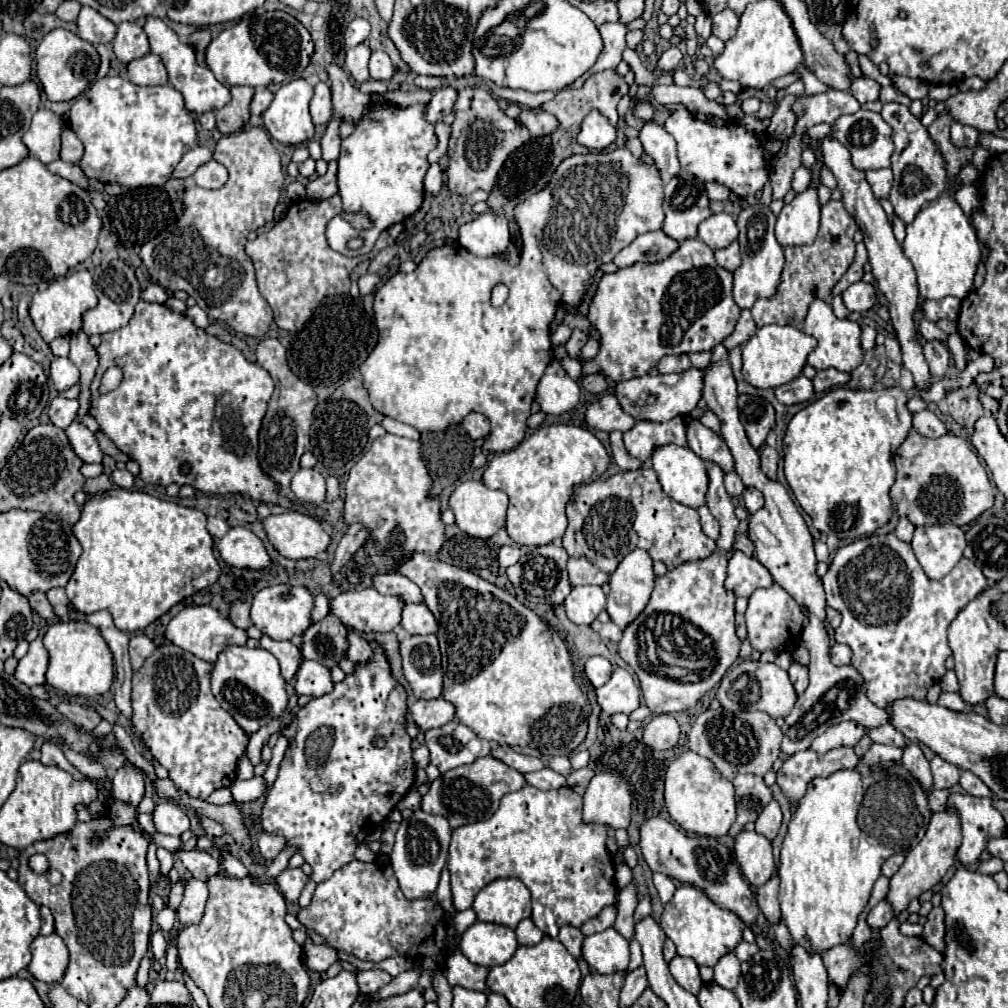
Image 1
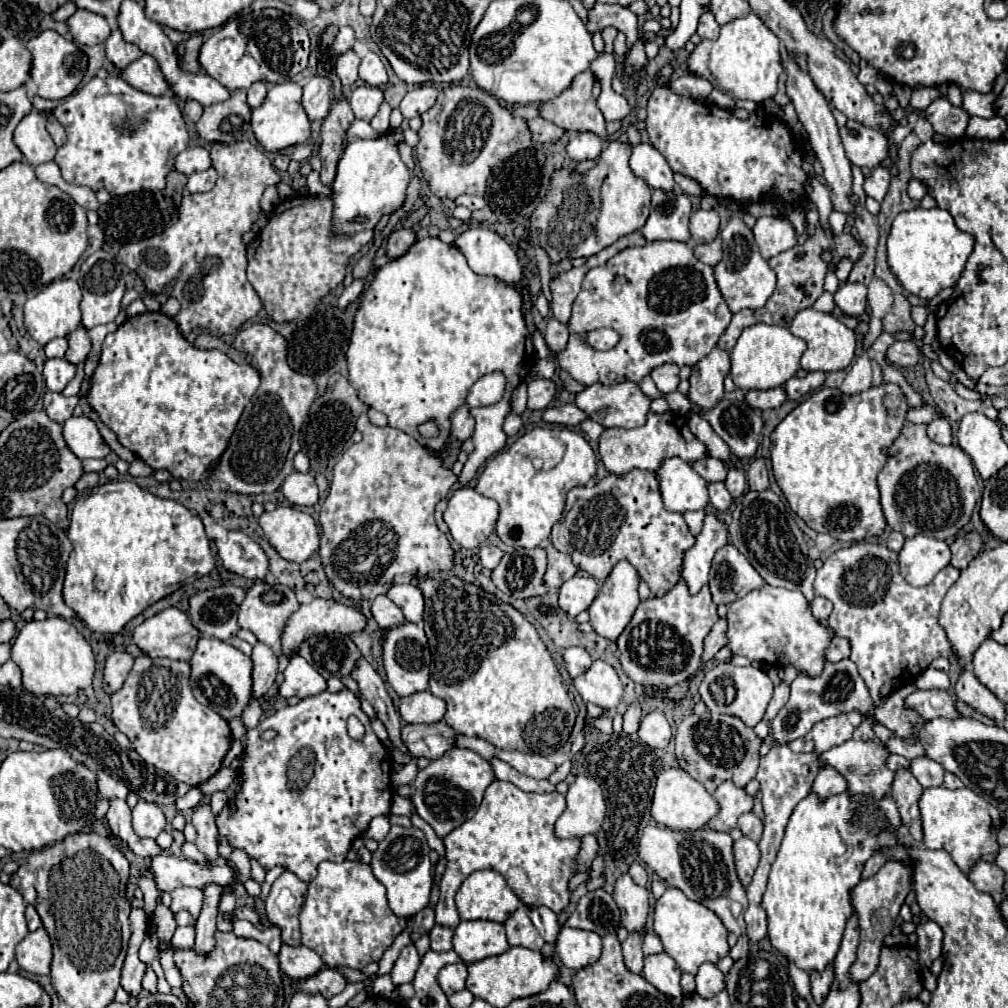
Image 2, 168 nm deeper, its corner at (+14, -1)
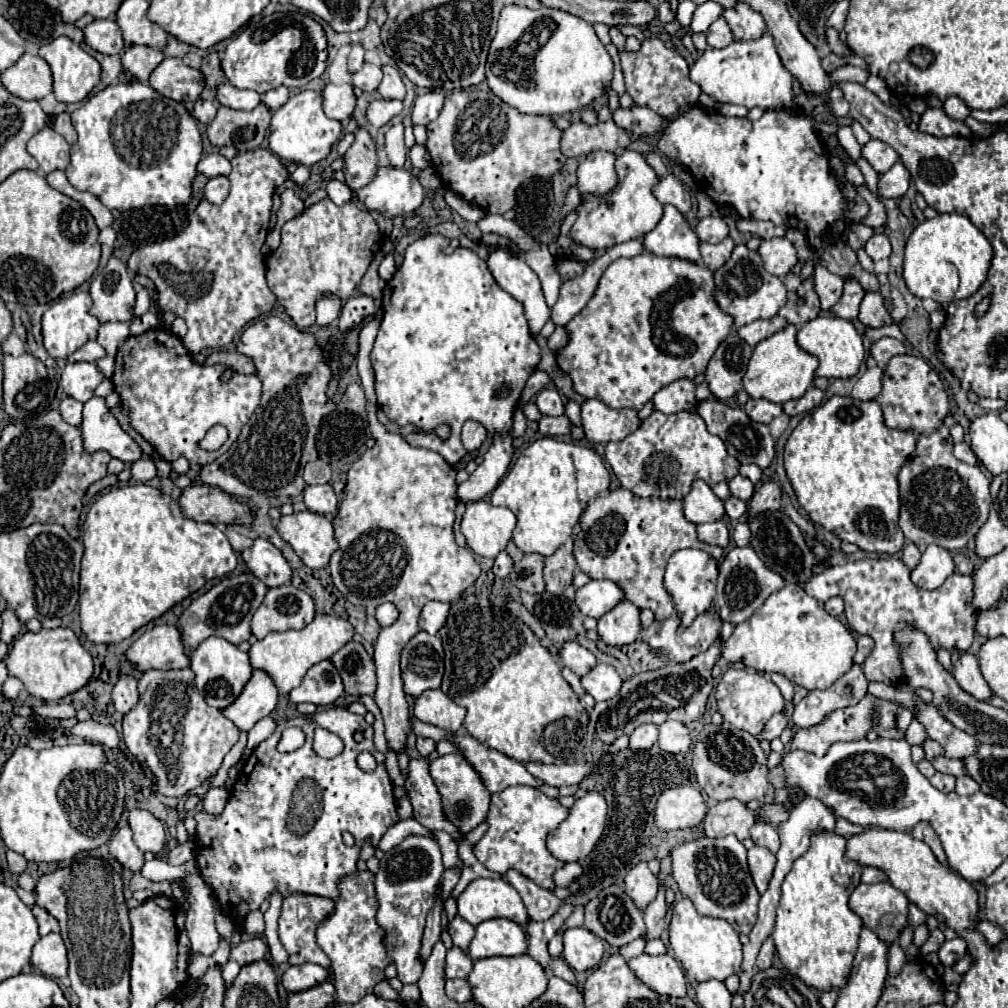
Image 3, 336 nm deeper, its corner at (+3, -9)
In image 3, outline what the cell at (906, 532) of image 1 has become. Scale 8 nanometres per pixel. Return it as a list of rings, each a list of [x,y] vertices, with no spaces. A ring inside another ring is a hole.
[[[907,541],[905,547],[901,549],[901,561],[903,561],[909,569],[913,569],[913,567],[919,563],[919,557],[921,557],[921,553],[919,553],[919,549],[915,547],[915,543]]]

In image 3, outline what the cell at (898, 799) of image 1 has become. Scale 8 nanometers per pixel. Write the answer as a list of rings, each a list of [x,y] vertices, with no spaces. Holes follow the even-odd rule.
[[[817,831],[811,835],[809,851],[795,859],[781,885],[777,923],[771,935],[781,963],[819,991],[841,989],[847,983],[863,927],[861,917],[849,909],[849,897],[861,883],[863,867],[857,861],[845,859],[845,849],[847,837],[835,831]]]

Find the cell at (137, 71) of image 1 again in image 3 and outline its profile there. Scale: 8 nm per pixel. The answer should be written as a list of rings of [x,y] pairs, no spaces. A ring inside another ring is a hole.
[[[165,57],[163,63],[153,69],[153,73],[149,77],[149,85],[157,93],[161,93],[161,95],[165,95],[165,97],[169,97],[173,101],[197,101],[199,99],[199,93],[203,89],[203,75],[201,75],[199,69],[187,67],[187,65],[183,65],[175,57]]]

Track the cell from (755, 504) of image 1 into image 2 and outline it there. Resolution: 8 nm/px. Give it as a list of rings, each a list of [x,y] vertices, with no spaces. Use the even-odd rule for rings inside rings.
[[[730,469],[730,471],[728,471],[728,477],[726,477],[726,481],[724,481],[724,485],[726,485],[726,489],[730,491],[730,495],[732,495],[734,499],[740,497],[740,495],[744,493],[744,489],[746,489],[744,471],[742,471],[742,469]]]

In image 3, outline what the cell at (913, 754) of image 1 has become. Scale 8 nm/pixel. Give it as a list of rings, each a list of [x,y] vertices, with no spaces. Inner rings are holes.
[[[917,823],[917,827],[913,827],[913,831],[909,831],[915,839],[927,843],[931,847],[931,851],[935,853],[935,857],[941,861],[941,863],[947,863],[945,859],[945,853],[943,853],[943,847],[941,847],[941,841],[937,839],[937,833],[933,831],[933,827],[929,827],[929,823]]]

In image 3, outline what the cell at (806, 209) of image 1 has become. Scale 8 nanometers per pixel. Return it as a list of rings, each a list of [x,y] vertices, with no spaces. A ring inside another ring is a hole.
[[[775,237],[775,239],[763,241],[759,247],[759,253],[765,269],[777,277],[783,277],[785,273],[789,273],[797,263],[797,249],[787,237]]]

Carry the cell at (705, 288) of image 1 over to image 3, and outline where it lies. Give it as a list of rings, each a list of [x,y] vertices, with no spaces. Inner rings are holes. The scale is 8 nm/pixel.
[[[649,251],[631,257],[631,259],[617,259],[613,261],[607,271],[603,273],[595,295],[591,297],[591,301],[567,323],[567,331],[569,331],[569,343],[565,349],[561,349],[557,353],[557,363],[559,367],[569,373],[569,377],[573,379],[573,389],[581,395],[585,395],[587,399],[601,399],[605,405],[613,407],[613,409],[623,409],[623,407],[631,407],[631,409],[641,409],[649,399],[653,399],[653,395],[663,389],[665,385],[669,385],[675,379],[695,379],[695,375],[705,373],[705,367],[709,363],[709,359],[713,357],[713,353],[717,351],[717,347],[729,337],[729,331],[733,327],[733,317],[727,315],[725,311],[721,311],[717,307],[717,301],[713,299],[713,287],[715,287],[715,279],[713,279],[713,271],[709,271],[705,265],[697,265],[693,261],[685,261],[685,259],[677,259],[677,257],[659,257],[653,255]]]

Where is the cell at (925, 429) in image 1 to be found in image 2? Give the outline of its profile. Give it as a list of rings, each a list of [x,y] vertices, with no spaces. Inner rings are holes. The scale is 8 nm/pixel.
[[[934,419],[932,423],[928,423],[928,435],[932,441],[940,443],[940,445],[950,445],[952,443],[952,431],[950,431],[950,423],[948,419]]]

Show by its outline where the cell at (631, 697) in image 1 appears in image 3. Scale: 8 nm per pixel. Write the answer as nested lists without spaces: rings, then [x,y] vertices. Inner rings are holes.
[[[599,663],[593,671],[589,671],[585,677],[581,677],[581,685],[595,701],[609,701],[621,689],[623,679],[615,671],[615,667]]]

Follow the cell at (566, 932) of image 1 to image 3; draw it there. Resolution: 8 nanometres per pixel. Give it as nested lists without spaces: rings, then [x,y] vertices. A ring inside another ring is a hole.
[[[509,869],[505,873],[505,881],[509,881],[517,889],[517,893],[521,895],[521,899],[529,911],[529,919],[533,919],[533,921],[547,921],[561,907],[561,901],[551,891],[537,887],[531,879],[523,877],[521,873],[517,873],[513,869]]]

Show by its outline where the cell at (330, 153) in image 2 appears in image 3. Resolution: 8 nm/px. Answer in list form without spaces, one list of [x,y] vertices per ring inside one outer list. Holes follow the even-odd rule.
[[[365,127],[357,129],[355,141],[347,149],[347,153],[343,155],[343,161],[345,161],[345,167],[343,167],[345,185],[351,191],[365,187],[373,179],[375,167],[377,167],[375,143],[373,143],[373,139],[371,139],[371,135],[367,133]]]

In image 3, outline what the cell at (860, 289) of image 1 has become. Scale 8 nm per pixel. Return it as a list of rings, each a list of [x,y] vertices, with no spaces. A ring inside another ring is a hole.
[[[871,291],[865,293],[859,307],[859,321],[867,327],[883,327],[893,323],[889,311],[885,309],[885,301],[879,293],[871,293]]]

